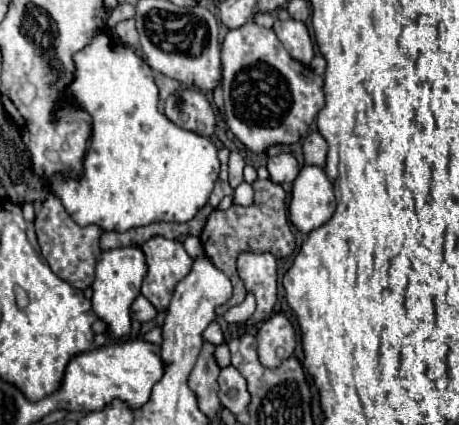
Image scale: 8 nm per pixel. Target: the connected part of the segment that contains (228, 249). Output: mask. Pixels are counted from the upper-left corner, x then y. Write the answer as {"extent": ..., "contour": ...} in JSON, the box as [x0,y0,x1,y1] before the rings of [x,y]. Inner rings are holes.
{"extent":[200,179,294,311],"contour":[[[256,179],[254,183],[254,203],[248,207],[236,205],[232,203],[230,209],[220,211],[214,209],[212,215],[206,221],[204,231],[200,233],[200,241],[204,247],[206,257],[220,269],[224,271],[232,285],[234,285],[234,295],[228,303],[220,305],[218,311],[228,311],[232,305],[238,305],[244,301],[246,297],[246,289],[242,279],[236,273],[236,257],[244,251],[248,253],[272,253],[274,257],[288,257],[294,251],[294,235],[290,231],[288,225],[288,217],[286,217],[286,191],[282,189],[280,183],[272,183],[270,179]]]}

